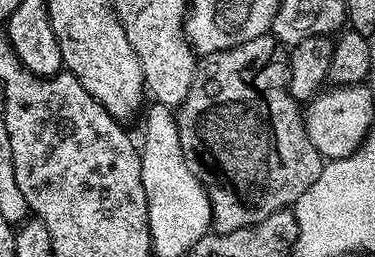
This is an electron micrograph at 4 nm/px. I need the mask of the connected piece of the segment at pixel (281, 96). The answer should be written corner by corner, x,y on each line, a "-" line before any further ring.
269,34
258,38
250,38
250,42
242,42
230,50
216,52
213,56
203,57
196,65
196,77
192,79
192,85
186,94
186,98
175,109
182,154
186,166
207,188
209,200
212,203
211,227
216,232
233,232
246,226
254,226
258,222
270,218
270,214
285,211
289,206
295,205
296,199
306,190
310,190
310,186
314,186
318,174
322,174
326,161
323,156
318,154
318,150
314,150
314,142
310,142
310,138
306,134
304,112
301,105
288,92
289,55
289,49
281,44
275,36

